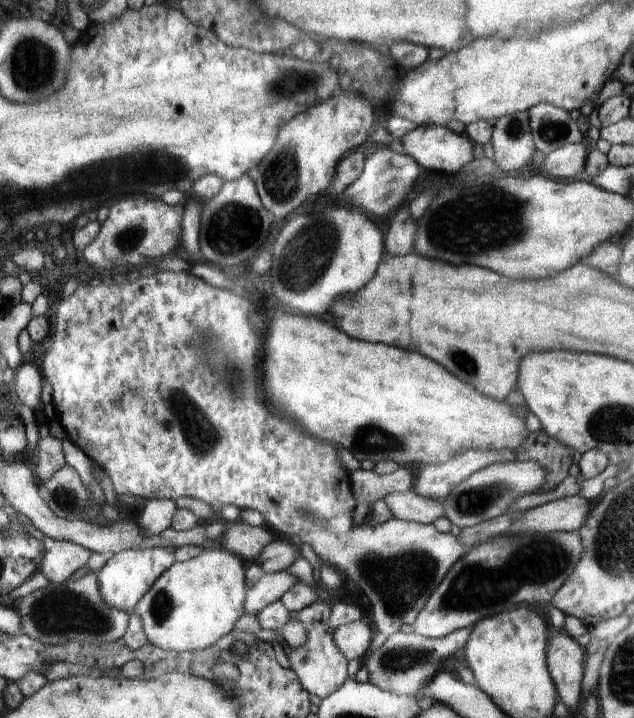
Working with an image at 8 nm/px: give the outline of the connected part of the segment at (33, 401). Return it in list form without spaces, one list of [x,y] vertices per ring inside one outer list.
[[[36,357],[26,361],[19,371],[15,372],[15,391],[18,398],[36,408],[42,402],[42,392],[44,392],[44,375],[38,367]]]

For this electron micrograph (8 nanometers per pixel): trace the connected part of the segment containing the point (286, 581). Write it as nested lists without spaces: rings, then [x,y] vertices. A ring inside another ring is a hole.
[[[258,563],[250,564],[246,573],[245,614],[254,614],[280,601],[300,582],[298,577],[288,571],[267,572]]]

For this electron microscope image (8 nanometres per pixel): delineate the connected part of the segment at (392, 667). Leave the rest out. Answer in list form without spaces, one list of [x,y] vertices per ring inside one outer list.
[[[472,627],[456,629],[454,633],[440,638],[421,637],[407,629],[391,634],[374,654],[367,654],[364,658],[363,663],[369,674],[368,682],[391,693],[417,697],[414,692],[420,688],[422,680],[428,676],[430,678],[436,676],[436,666],[444,662],[444,658],[450,658],[456,650],[462,650],[465,647],[471,630]]]

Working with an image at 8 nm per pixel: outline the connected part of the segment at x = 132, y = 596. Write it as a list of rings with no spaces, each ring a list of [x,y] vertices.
[[[160,547],[152,550],[132,549],[115,554],[98,572],[104,600],[118,610],[133,614],[150,589],[175,565],[177,550]]]

